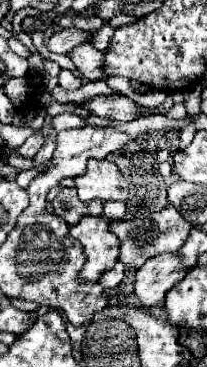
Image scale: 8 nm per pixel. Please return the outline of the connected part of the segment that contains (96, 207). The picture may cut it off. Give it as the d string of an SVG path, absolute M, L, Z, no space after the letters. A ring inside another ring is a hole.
M63 189L55 199L53 199L53 209L55 215L63 217L69 225L75 225L81 221L81 217L103 217L103 201L95 199L95 201L81 201L77 199L77 189Z

